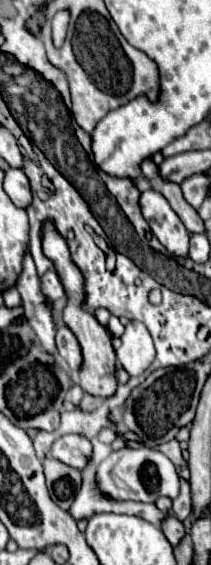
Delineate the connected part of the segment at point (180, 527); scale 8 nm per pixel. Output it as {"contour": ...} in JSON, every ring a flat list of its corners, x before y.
{"contour":[[171,513,165,515,165,519,161,523,161,529,163,529,163,533,165,533,165,537,169,539,171,545,177,545,181,541,181,537,185,535,185,525]]}

